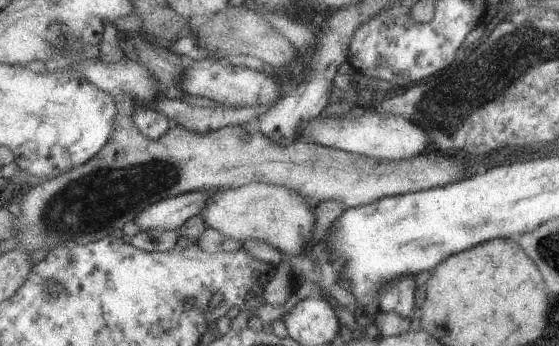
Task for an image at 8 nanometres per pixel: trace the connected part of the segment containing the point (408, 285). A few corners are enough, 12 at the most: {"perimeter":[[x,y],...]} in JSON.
{"perimeter":[[415,275],[378,292],[379,313],[420,317]]}

